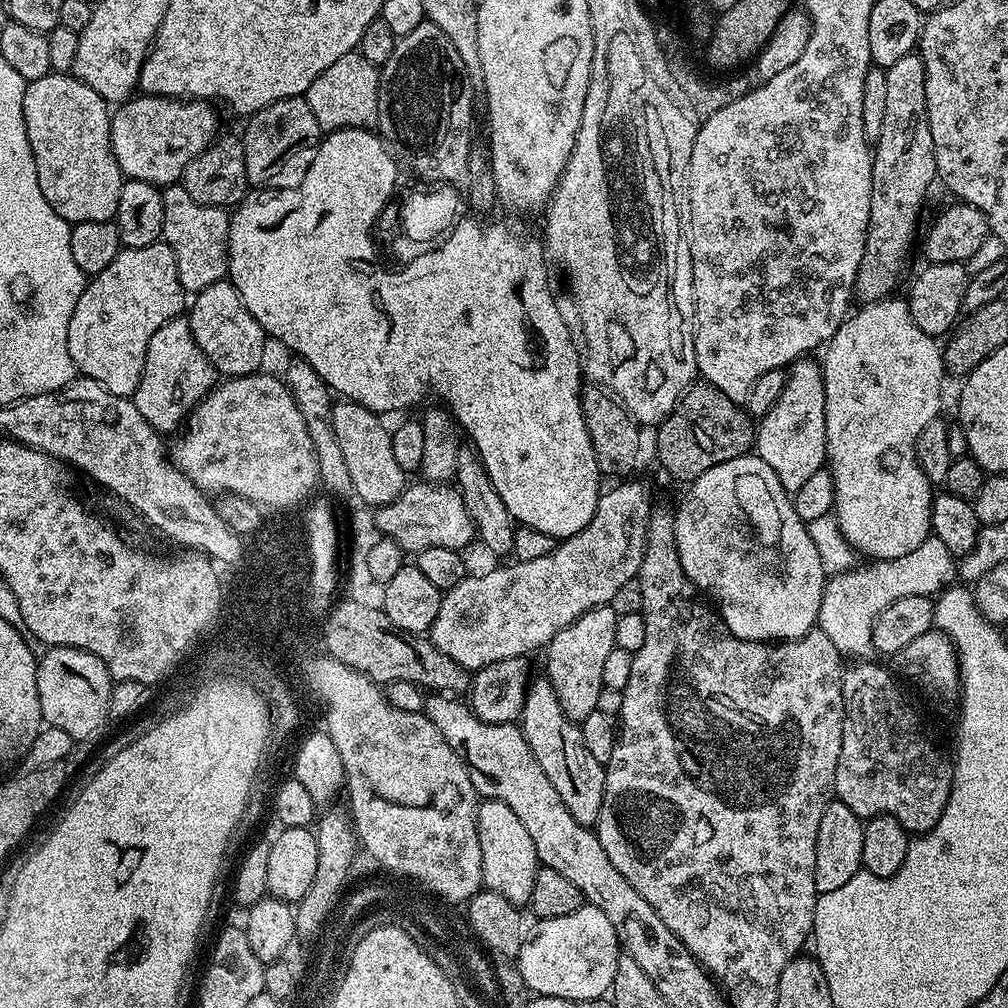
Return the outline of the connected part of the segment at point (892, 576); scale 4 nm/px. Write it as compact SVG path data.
M934 535L928 536L922 546L910 550L910 554L902 554L902 558L872 560L862 564L831 577L825 583L822 594L819 631L824 632L830 642L834 642L844 658L868 658L873 655L874 622L878 614L882 614L882 610L890 606L890 602L898 602L898 598L907 596L935 597L958 576L957 557Z

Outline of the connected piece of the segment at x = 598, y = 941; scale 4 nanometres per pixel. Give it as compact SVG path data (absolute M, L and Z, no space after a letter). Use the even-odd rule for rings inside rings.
M585 903L578 910L574 910L574 914L542 920L533 925L524 937L524 945L520 947L519 967L525 989L529 989L536 996L553 996L567 1000L598 1000L611 993L622 949L610 918L606 918L602 910Z

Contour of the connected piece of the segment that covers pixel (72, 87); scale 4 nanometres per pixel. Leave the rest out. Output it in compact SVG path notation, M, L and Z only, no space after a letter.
M47 72L42 78L29 80L22 98L22 114L26 122L26 138L30 138L30 150L34 154L34 166L38 170L38 186L42 186L42 198L54 206L54 210L69 224L102 222L116 215L118 194L125 177L112 153L110 126L112 117L108 101L100 97L86 82L68 72Z

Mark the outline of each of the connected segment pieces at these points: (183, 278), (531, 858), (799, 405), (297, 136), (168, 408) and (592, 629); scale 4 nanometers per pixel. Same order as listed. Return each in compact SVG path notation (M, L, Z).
M183 183L169 184L163 189L162 222L163 243L174 250L174 262L178 266L178 282L185 293L195 294L214 286L228 274L228 222L229 213L222 208L202 206L186 194Z
M484 798L479 801L476 809L476 829L478 846L482 846L484 888L494 894L502 894L506 902L527 906L534 890L536 871L542 867L534 846L534 838L530 838L526 826L522 826L518 814L514 814L514 810L510 810L510 806L506 806L506 802L501 800Z
M812 358L793 362L784 377L784 389L778 402L770 406L767 414L759 417L754 441L754 452L778 474L778 482L790 494L802 490L802 485L818 470L825 467L826 450L826 390L824 370Z
M291 96L276 100L270 106L253 112L242 131L246 174L249 185L257 189L297 188L314 162L316 147L321 142L322 131L304 96Z
M177 318L154 330L154 338L150 338L150 346L146 346L146 366L142 370L142 378L130 399L138 406L142 418L146 418L146 422L150 422L157 432L175 433L217 383L218 373L206 354L198 350L187 319Z
M611 606L591 608L582 614L566 630L558 630L548 643L548 672L546 678L552 683L554 694L562 706L562 710L570 720L581 721L586 714L596 711L598 694L605 688L602 682L602 669L610 650L618 647L616 640L616 624L618 617Z

